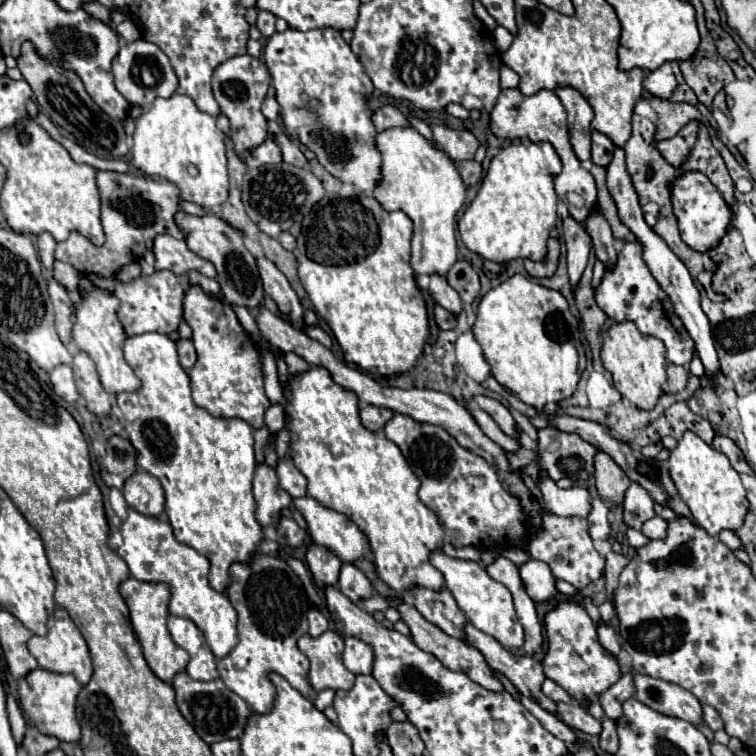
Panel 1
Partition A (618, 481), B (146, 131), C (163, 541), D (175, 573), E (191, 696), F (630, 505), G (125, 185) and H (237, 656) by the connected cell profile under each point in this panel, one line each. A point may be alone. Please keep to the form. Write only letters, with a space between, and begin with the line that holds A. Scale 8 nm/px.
A
B
C D
E
F
G
H

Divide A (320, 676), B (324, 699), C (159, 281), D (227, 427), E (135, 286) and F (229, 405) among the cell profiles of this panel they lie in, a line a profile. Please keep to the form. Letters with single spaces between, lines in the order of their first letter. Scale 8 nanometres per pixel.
A
B
C E
D
F

